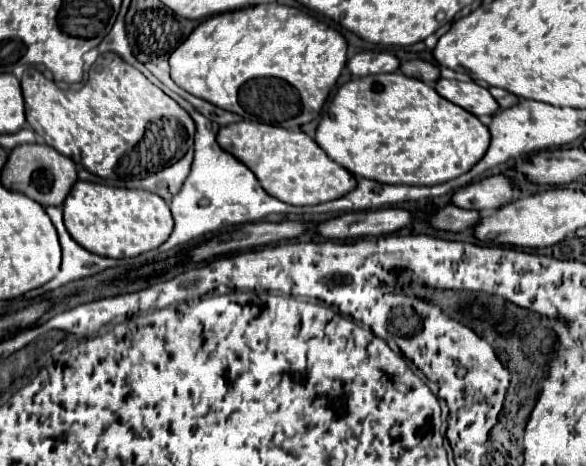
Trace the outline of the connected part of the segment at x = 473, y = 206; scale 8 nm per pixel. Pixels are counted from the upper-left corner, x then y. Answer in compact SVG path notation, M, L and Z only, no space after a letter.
M490 176L480 182L468 184L454 192L450 198L452 206L476 212L492 212L502 204L510 202L514 196L514 188L504 176Z

